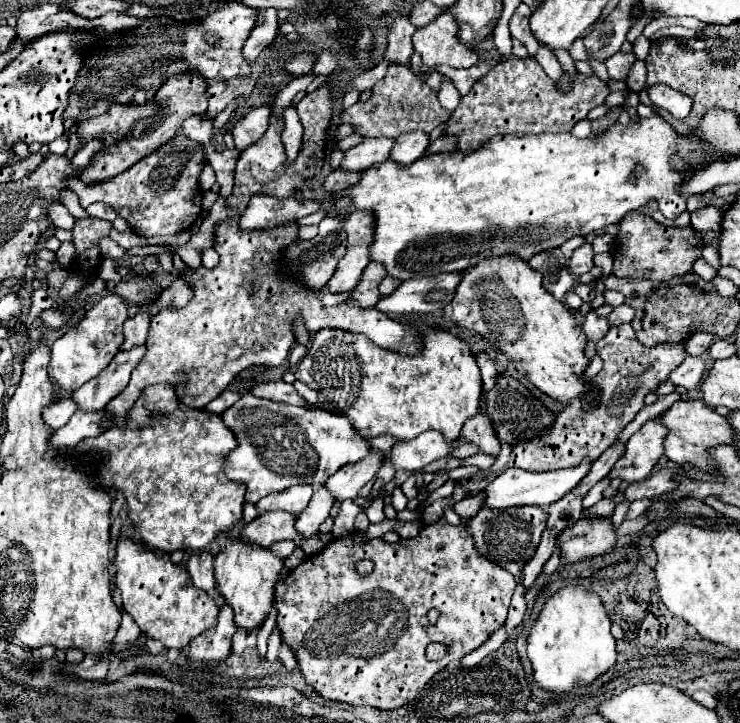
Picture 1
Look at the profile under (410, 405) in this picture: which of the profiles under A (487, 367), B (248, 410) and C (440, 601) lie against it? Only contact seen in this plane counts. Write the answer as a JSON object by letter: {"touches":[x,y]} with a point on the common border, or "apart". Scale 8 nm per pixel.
{"A":{"touches":[479,375]},"B":{"touches":[344,417]},"C":"apart"}

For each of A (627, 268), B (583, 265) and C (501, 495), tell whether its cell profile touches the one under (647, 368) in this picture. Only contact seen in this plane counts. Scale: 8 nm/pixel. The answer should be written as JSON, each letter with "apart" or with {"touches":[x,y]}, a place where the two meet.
{"A":"apart","B":"apart","C":{"touches":[551,469]}}

